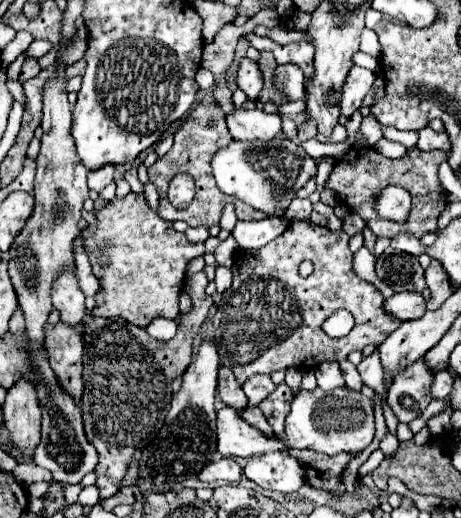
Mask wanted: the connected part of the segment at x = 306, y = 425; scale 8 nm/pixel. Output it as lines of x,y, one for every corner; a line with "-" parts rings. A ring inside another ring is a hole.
319,386
315,390
301,390
291,404
291,412
285,420
285,434
287,434
287,446
289,448
309,448
323,454
339,454
339,452
363,452
375,438
375,414
373,414
373,402
363,392
341,386
331,392
321,390

